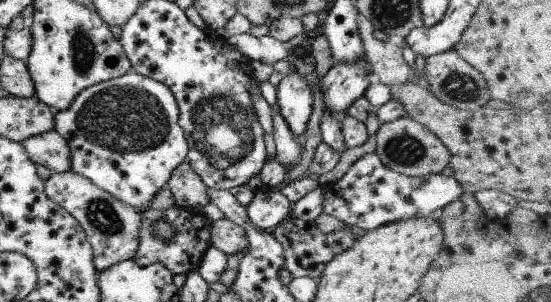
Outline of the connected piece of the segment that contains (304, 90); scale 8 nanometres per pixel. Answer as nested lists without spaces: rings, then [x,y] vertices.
[[[294,70],[289,76],[283,77],[276,87],[276,93],[279,112],[298,139],[306,131],[306,123],[312,115],[312,84]]]

